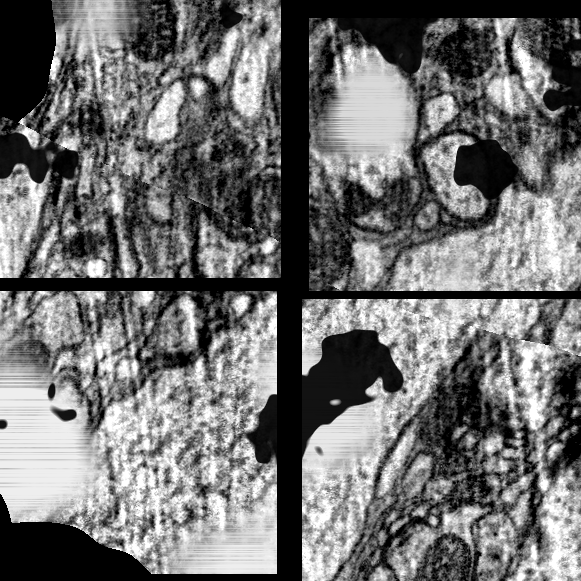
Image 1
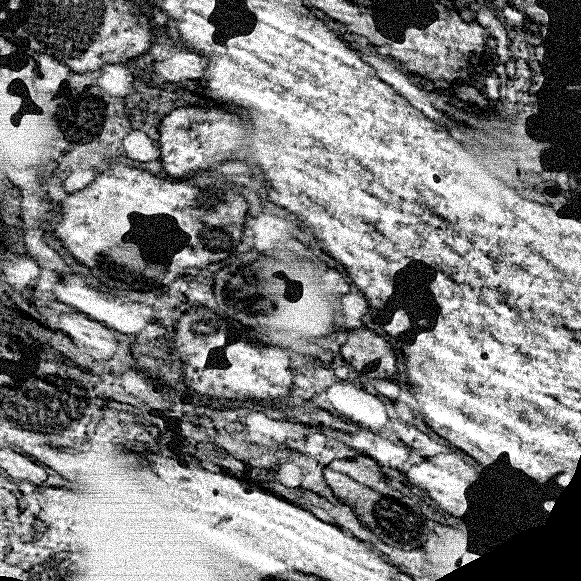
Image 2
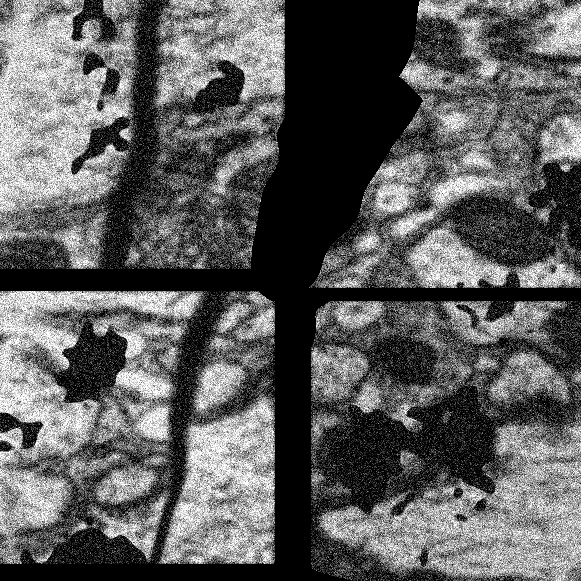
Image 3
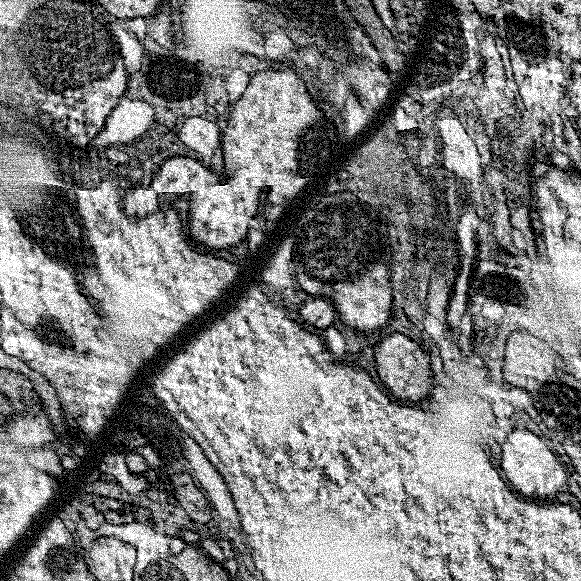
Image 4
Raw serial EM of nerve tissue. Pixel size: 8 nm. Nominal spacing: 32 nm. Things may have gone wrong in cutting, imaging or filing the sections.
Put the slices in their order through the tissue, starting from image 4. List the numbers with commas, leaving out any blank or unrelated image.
4, 1, 2, 3

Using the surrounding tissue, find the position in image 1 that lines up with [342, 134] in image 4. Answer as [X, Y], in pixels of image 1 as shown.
[274, 79]

